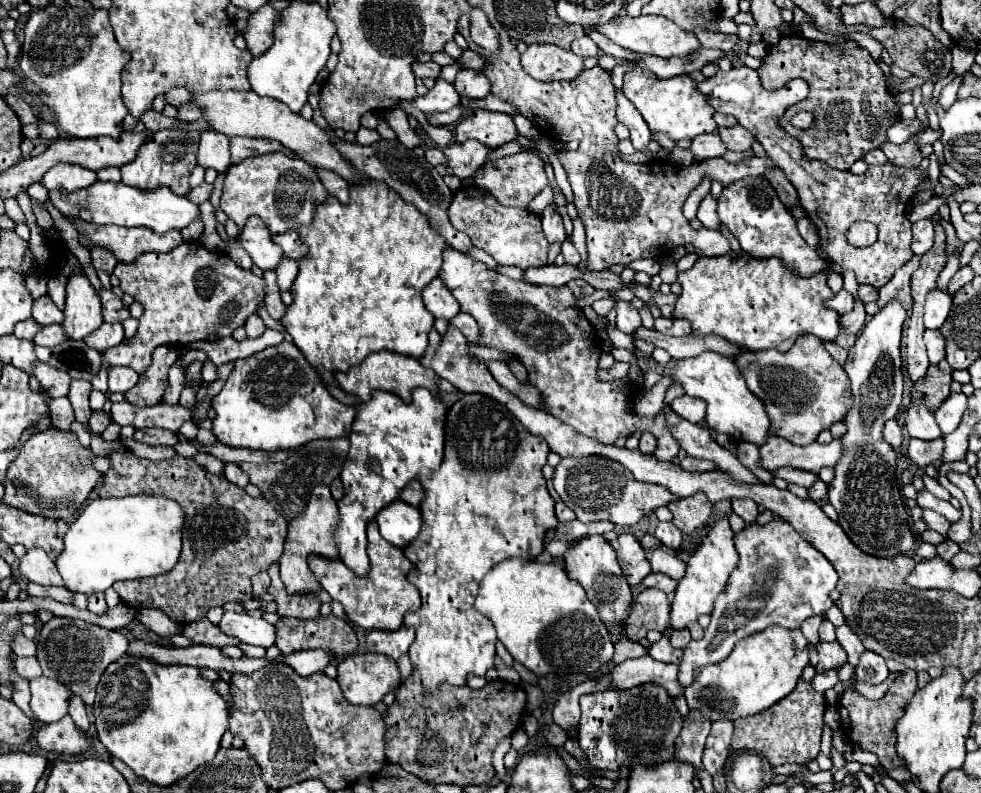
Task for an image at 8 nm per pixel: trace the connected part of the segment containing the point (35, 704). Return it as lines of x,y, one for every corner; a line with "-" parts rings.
44,675
30,681
30,691
32,691
30,707
42,723
60,721
68,713
68,703
74,697
74,693
68,687

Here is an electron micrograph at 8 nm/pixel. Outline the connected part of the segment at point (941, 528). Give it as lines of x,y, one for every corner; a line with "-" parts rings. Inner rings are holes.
924,509
924,515
922,515
922,519
926,521
928,529
934,529
934,531
938,531
940,535
946,535
946,533
948,533
948,529
950,529
950,521
948,521
948,519
944,519
942,515
934,513
934,511
928,511
928,509

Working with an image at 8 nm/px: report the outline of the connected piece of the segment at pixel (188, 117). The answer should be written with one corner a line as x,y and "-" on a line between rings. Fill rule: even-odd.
186,103
178,109
178,121
198,121
202,115
202,107
196,103

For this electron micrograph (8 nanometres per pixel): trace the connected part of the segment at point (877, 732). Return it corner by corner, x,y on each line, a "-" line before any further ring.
902,671
896,675
896,679
892,681
890,689
886,691
886,695
878,701
870,701
864,695
860,695
858,691
854,691
854,683
856,683
856,675
852,675
852,685
844,689
844,695
840,699
840,723
842,723
842,733
848,737
848,741
864,751
876,753
878,761
884,769
894,769
894,767
904,767
902,759
896,755
896,733
894,733
894,725
896,721
904,715
908,701
912,699
912,695
916,693
916,673
914,671

